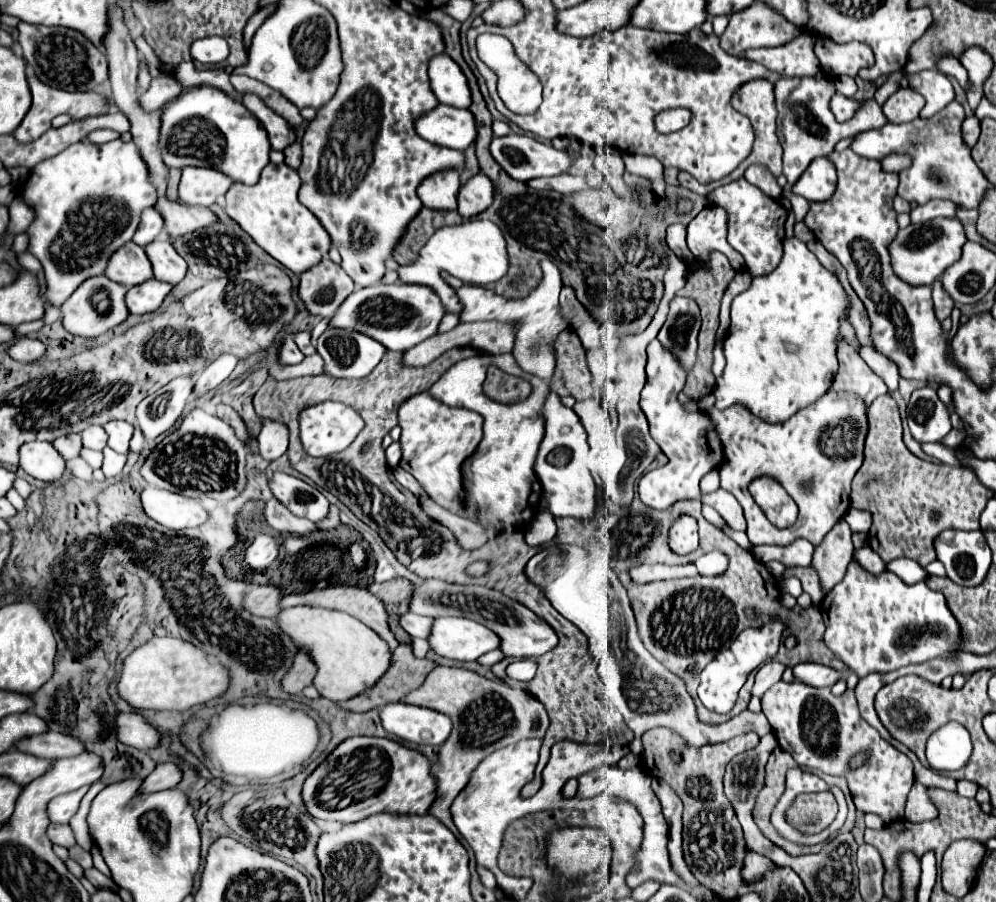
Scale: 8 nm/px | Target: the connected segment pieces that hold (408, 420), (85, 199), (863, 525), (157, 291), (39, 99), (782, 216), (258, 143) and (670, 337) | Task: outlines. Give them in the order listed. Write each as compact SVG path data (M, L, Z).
M427 391L419 393L415 397L411 397L407 403L401 405L399 409L399 425L403 429L401 433L401 447L403 447L403 459L401 459L401 467L411 473L419 485L425 489L425 493L441 507L461 515L461 517L471 517L471 511L465 509L459 501L457 495L461 493L463 485L461 485L461 465L467 457L471 457L471 453L475 453L475 447L481 443L483 439L483 429L481 429L481 417L479 413L467 411L467 409L451 409L447 405L443 405L441 401L433 399Z
M115 139L103 145L79 141L69 145L55 157L39 163L23 187L23 197L37 211L35 221L27 229L31 237L29 253L33 253L43 265L47 279L47 301L51 305L61 305L87 277L105 273L107 257L111 257L111 253L119 249L119 245L131 241L141 221L141 211L155 207L157 189L149 181L147 163L143 161L133 141L125 143L121 139Z
M851 507L851 509L847 509L847 513L843 515L843 519L849 523L849 527L851 527L853 533L857 533L857 531L867 533L869 527L871 527L871 513L869 511L859 511L859 509Z
M149 279L143 285L131 287L125 295L125 303L127 303L129 313L133 313L133 315L153 313L155 309L159 309L159 305L163 303L163 299L167 297L167 293L171 289L173 289L173 285L167 285L157 279Z
M29 77L29 89L31 89L31 95L33 95L33 103L31 103L31 109L27 111L27 117L21 121L21 125L13 131L15 139L17 141L33 141L37 137L41 137L47 129L51 129L51 119L57 117L59 113L67 113L71 115L75 121L79 119L85 119L85 117L91 117L91 115L103 115L103 113L109 113L111 109L112 90L109 80L106 80L97 91L81 92L81 91L61 91L61 89L55 89L55 87L49 87L45 83L41 83L37 77Z
M739 177L737 181L731 181L723 187L717 187L707 197L711 203L727 209L727 241L743 255L747 273L751 273L753 277L771 273L783 257L783 225L787 221L787 209L779 205L779 201L767 197L761 189L745 181L745 177Z
M201 85L167 101L161 109L159 147L167 167L211 167L245 185L255 185L255 181L259 181L259 173L269 163L271 147L267 131L243 103L231 99L221 89Z
M673 297L669 315L657 339L679 357L685 369L691 369L697 359L697 335L701 327L699 307L689 297Z

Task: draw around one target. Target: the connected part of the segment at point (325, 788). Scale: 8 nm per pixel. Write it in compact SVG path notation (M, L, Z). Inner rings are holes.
M349 737L341 741L327 759L317 765L317 769L305 779L301 791L303 803L309 815L317 819L333 819L341 823L355 823L375 813L407 813L407 815L423 815L427 813L431 801L435 799L435 779L429 773L429 761L417 751L405 749L403 745L391 739L379 737Z

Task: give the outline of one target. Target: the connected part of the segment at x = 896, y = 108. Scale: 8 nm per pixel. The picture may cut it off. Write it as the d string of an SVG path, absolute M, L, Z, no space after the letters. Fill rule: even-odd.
M899 87L885 103L883 103L883 115L887 117L889 123L907 123L913 121L919 111L923 109L923 97L919 97L919 93L915 93L913 89L903 89Z

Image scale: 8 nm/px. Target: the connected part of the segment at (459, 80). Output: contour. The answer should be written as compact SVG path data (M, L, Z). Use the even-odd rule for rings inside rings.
M439 53L429 59L427 75L439 103L459 109L467 109L471 105L467 79L461 73L459 65L447 53Z

